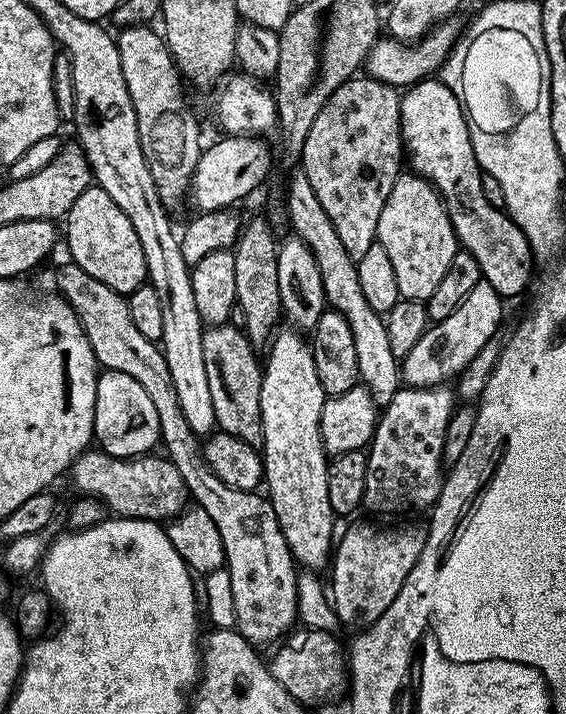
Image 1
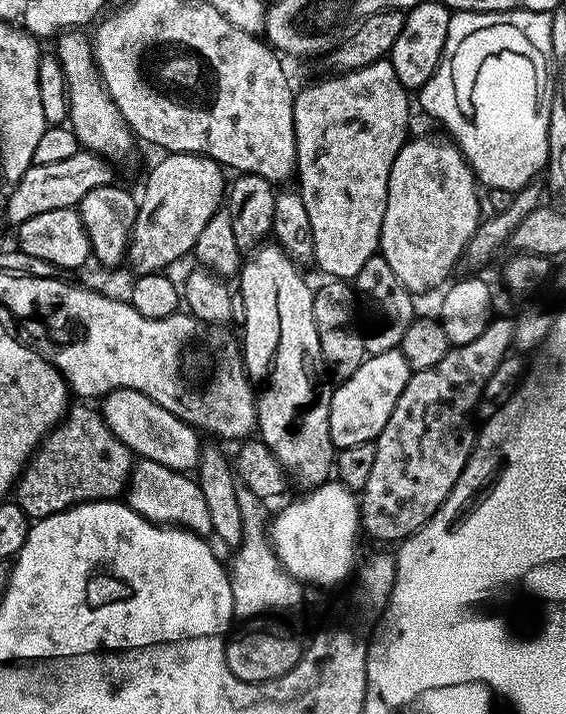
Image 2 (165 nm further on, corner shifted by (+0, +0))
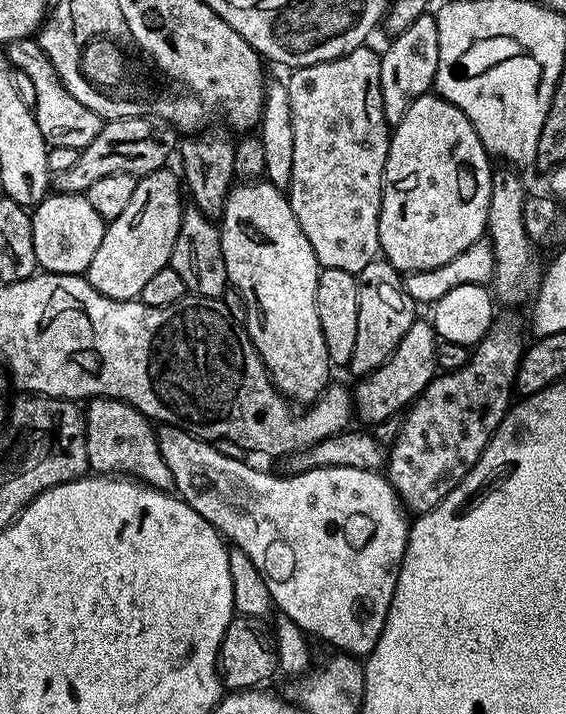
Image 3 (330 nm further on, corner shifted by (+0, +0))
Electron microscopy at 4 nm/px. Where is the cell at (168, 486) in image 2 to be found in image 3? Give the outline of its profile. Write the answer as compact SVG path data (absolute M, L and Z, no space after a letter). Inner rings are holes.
M98 396L87 401L84 408L86 422L86 458L89 469L96 474L119 474L133 480L141 480L151 488L172 492L176 487L174 474L158 450L157 429L134 406L121 400Z

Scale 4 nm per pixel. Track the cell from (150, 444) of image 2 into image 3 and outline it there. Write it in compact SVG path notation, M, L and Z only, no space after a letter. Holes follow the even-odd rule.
M160 424L156 437L158 438L158 450L162 450L162 458L166 458L166 466L170 466L170 474L174 474L175 491L180 499L186 501L194 510L198 510L198 514L202 514L202 518L206 518L206 522L214 525L225 541L241 548L246 554L246 558L250 558L250 562L254 562L254 566L258 566L262 578L266 578L266 582L270 586L273 605L279 611L281 608L286 614L285 617L295 623L309 637L317 636L318 639L333 644L336 650L349 656L368 657L382 634L386 614L392 611L392 595L394 594L400 563L406 550L410 527L406 509L400 503L396 491L392 489L392 483L388 481L387 475L370 469L314 468L308 466L305 467L305 472L296 472L293 476L267 476L266 473L259 472L258 469L251 468L250 465L243 464L242 461L235 460L234 457L227 456L224 452L219 452L216 449L219 447L215 443L201 440L199 436L191 436L186 430L182 430L173 424Z

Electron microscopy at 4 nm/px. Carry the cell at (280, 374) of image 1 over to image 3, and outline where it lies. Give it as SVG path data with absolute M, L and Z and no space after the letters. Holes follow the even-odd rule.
M267 182L237 183L228 194L218 227L228 283L237 288L244 299L248 336L268 371L268 377L289 401L300 406L311 404L330 383L326 338L322 338L316 305L321 266L314 254L314 246L310 246L306 234L302 234L302 226L298 226L298 218L294 218L294 210L288 205L287 195Z

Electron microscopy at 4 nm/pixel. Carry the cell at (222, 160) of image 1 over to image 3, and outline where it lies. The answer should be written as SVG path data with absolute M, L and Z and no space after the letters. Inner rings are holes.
M167 167L160 168L156 172L151 172L149 176L141 176L136 181L136 189L130 197L130 203L126 205L126 210L118 214L118 218L107 221L102 246L98 246L98 251L94 253L94 258L90 258L90 266L86 273L86 279L98 294L106 294L106 298L115 300L135 300L142 294L142 286L153 276L158 274L158 270L169 267L174 242L180 233L180 223L184 217L186 200L180 197L182 194L182 180L175 172L168 172Z

